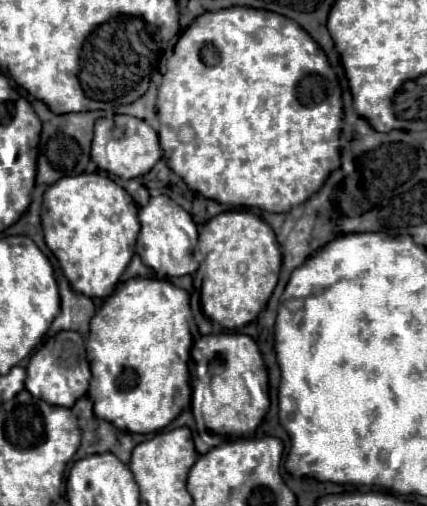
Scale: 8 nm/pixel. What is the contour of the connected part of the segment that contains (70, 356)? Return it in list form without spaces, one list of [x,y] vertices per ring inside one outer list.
[[[58,332],[50,342],[46,342],[28,362],[26,366],[26,390],[34,394],[34,398],[42,398],[52,406],[72,408],[78,398],[88,392],[90,384],[90,366],[86,360],[84,338],[78,332]]]

